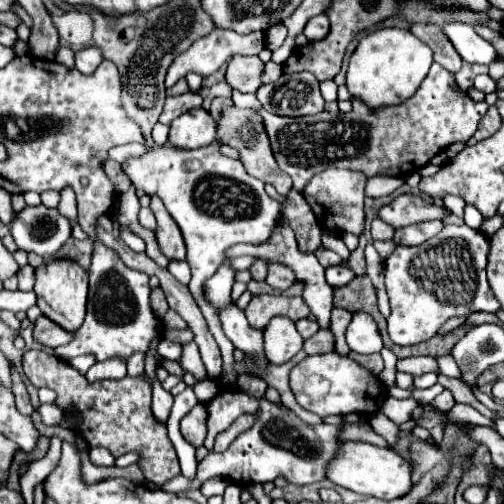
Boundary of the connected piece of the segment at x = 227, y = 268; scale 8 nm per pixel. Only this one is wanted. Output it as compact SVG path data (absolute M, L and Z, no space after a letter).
M226 258L226 260L220 264L220 268L216 270L216 274L206 282L208 300L216 306L216 310L218 310L220 306L224 306L224 302L232 302L232 300L230 300L230 292L232 292L234 276L236 276L236 270L230 266L230 260Z

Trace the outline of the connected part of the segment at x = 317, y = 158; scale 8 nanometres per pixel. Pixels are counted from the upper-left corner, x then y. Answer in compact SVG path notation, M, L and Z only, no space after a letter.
M432 64L428 76L424 78L422 86L418 88L418 92L412 98L408 98L396 106L382 106L378 110L364 106L364 102L356 98L356 100L352 100L352 112L348 112L348 114L342 114L342 112L330 114L330 112L322 110L320 114L314 114L314 116L284 118L284 116L268 114L262 108L262 104L258 102L256 94L236 94L236 92L234 92L234 104L238 108L250 108L260 114L264 130L270 138L272 154L274 154L280 170L284 170L292 178L296 190L302 190L312 176L316 176L318 172L322 172L326 168L358 170L358 172L364 172L368 178L376 176L376 174L408 176L412 170L420 170L422 166L426 166L430 162L430 158L436 156L438 152L442 152L446 146L450 146L454 142L466 142L468 138L472 138L472 134L478 128L480 118L488 110L488 104L474 102L470 96L460 96L456 90L452 90L454 84L456 84L454 76L448 70L444 70L440 64Z

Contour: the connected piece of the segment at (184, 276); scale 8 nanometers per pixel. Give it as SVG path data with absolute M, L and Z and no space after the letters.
M172 260L170 262L170 266L168 266L168 270L182 282L182 284L188 284L190 282L190 266L182 260Z

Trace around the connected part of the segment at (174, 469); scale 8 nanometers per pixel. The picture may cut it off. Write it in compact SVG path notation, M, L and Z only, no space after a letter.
M28 350L22 360L24 374L30 378L30 382L36 388L50 388L58 394L56 404L70 416L74 416L78 422L82 418L82 424L76 426L76 434L82 432L84 440L94 446L108 448L114 458L126 454L126 452L140 452L142 460L140 466L146 474L148 482L164 484L172 480L174 476L180 476L180 464L176 450L166 434L166 426L156 422L150 400L152 400L152 386L144 382L140 376L130 377L126 375L122 380L103 380L96 382L94 386L86 382L86 378L76 372L70 364L58 360L56 356L50 356L42 350Z

